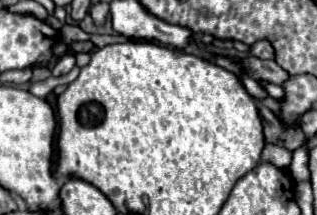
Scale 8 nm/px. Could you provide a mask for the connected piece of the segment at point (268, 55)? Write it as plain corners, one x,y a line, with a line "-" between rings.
257,41
257,43
251,47
251,55
259,57
259,59
273,59
273,47
271,47
271,43

